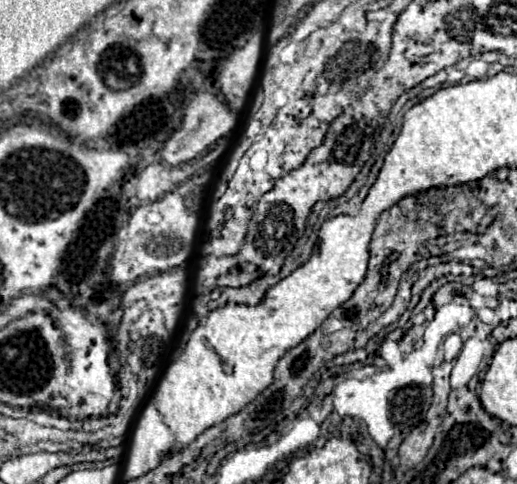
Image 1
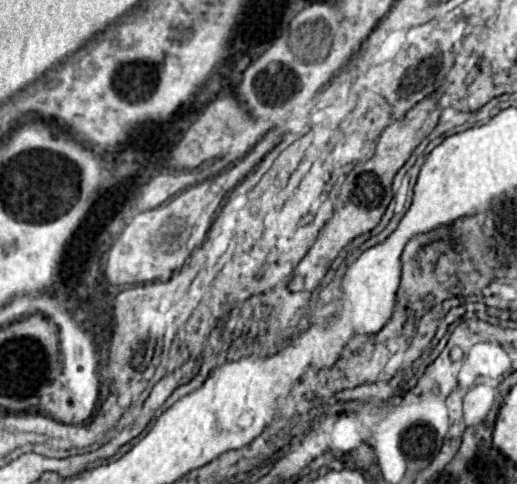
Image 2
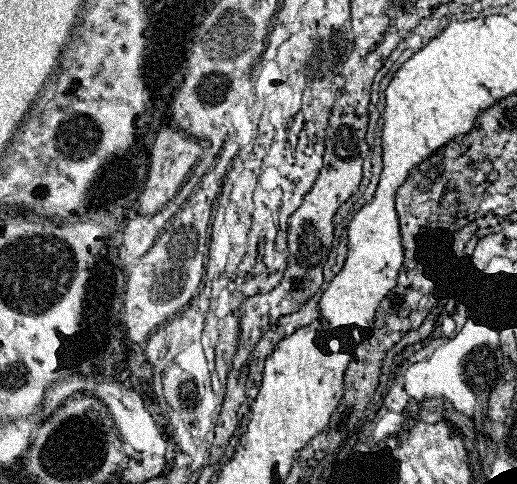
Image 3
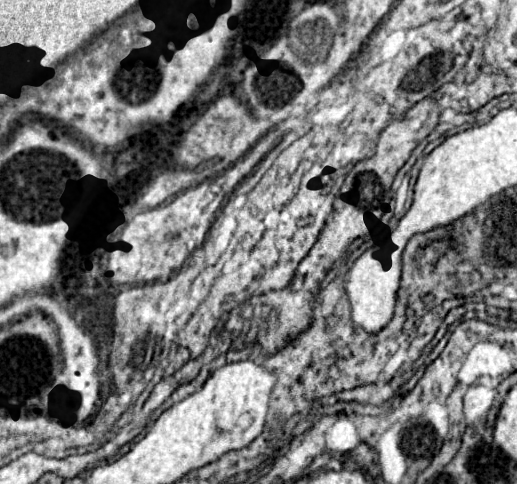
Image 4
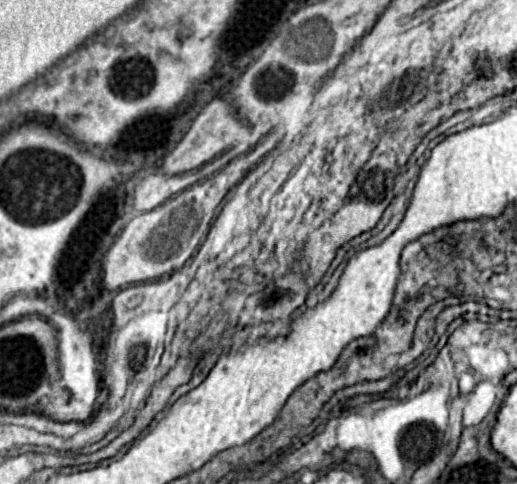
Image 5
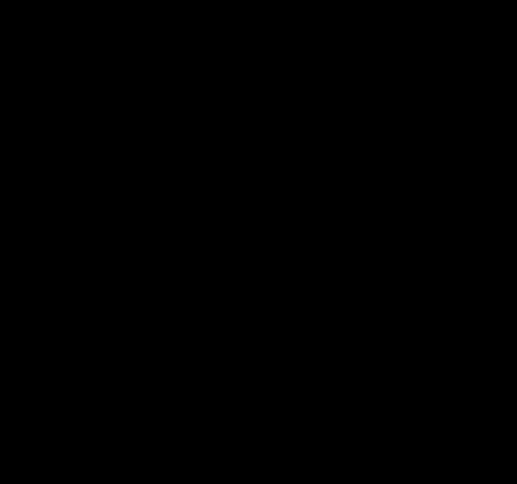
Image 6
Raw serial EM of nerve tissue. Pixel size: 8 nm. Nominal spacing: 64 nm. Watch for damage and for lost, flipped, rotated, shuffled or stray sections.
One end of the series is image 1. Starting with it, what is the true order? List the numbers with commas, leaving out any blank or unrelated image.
1, 3, 5, 2, 4

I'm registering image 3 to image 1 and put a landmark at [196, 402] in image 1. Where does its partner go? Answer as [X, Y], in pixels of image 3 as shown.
[281, 431]

